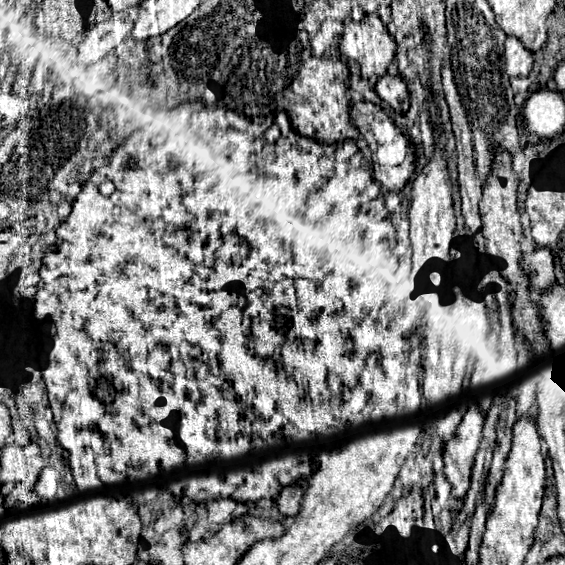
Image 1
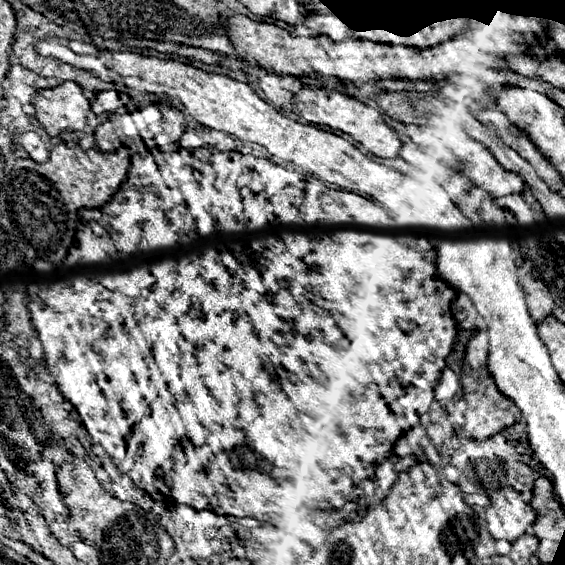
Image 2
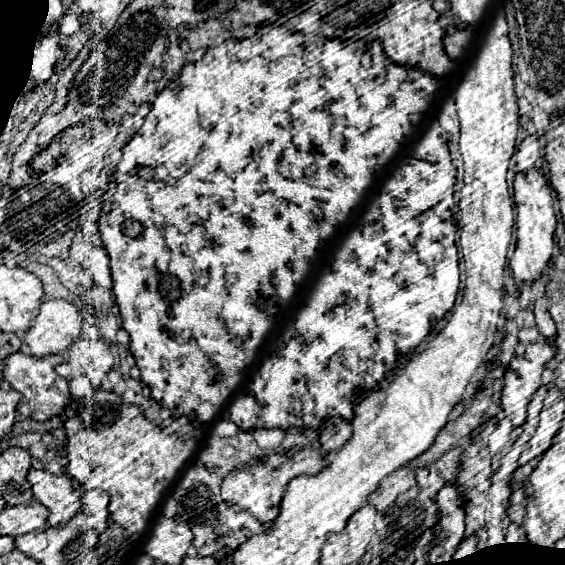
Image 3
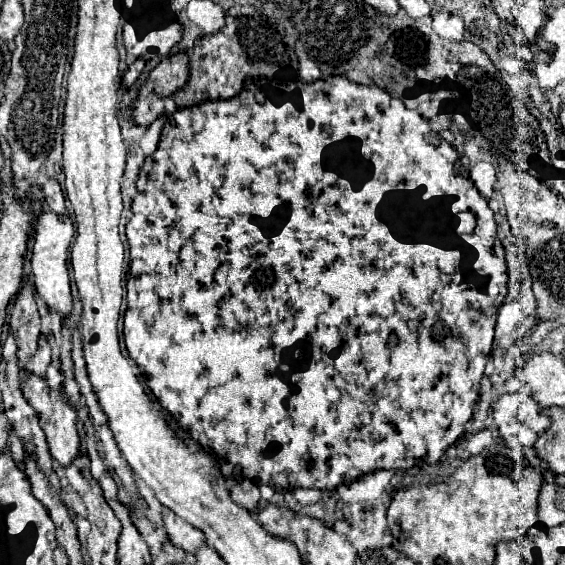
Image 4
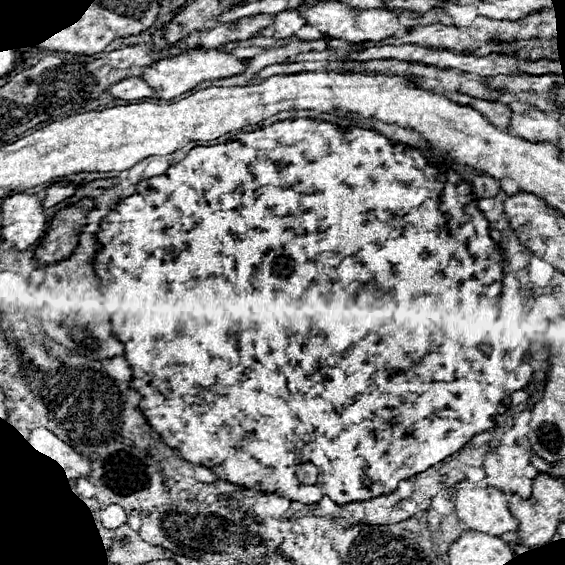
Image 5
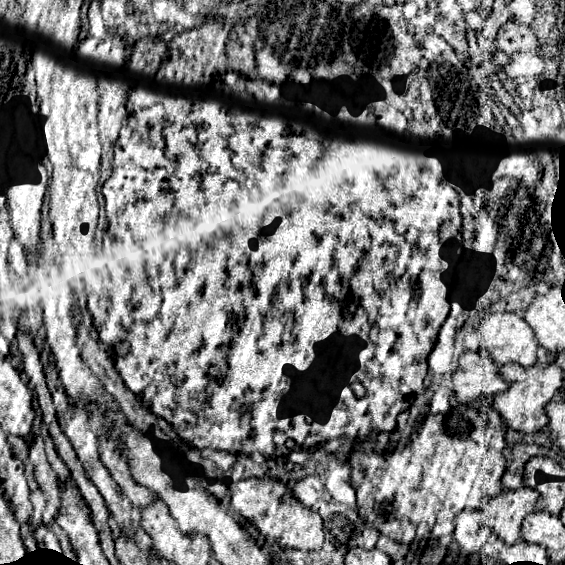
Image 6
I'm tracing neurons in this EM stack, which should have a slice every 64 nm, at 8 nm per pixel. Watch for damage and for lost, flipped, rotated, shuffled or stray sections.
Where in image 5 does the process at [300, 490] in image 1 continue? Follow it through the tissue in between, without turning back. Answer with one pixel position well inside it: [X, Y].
[483, 186]

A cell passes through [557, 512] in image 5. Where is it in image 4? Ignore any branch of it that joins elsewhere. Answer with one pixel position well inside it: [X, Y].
[561, 447]

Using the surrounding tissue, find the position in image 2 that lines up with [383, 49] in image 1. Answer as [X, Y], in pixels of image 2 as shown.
[60, 96]

